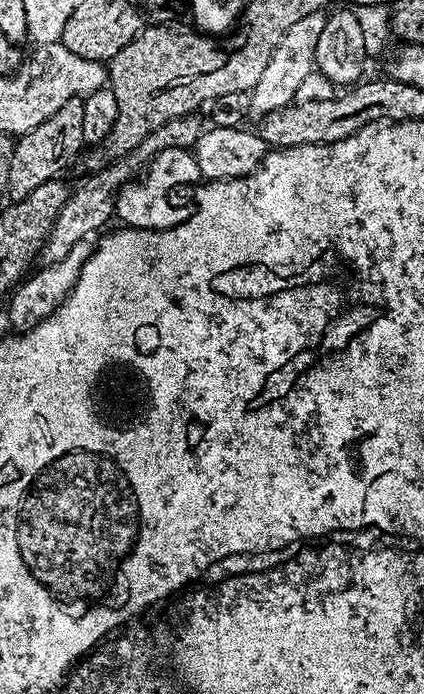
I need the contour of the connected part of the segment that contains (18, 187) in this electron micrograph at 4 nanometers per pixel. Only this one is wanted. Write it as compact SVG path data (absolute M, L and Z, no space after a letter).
M81 97L70 98L70 102L66 102L66 106L58 110L58 114L52 114L50 118L46 118L46 122L42 122L42 126L34 126L34 130L30 130L15 141L14 154L10 158L10 178L6 189L9 201L21 200L34 194L34 190L38 190L42 182L50 182L64 174L60 172L66 171L75 162L76 155L78 160L81 155L80 148L85 147L82 138L83 105L84 101Z

